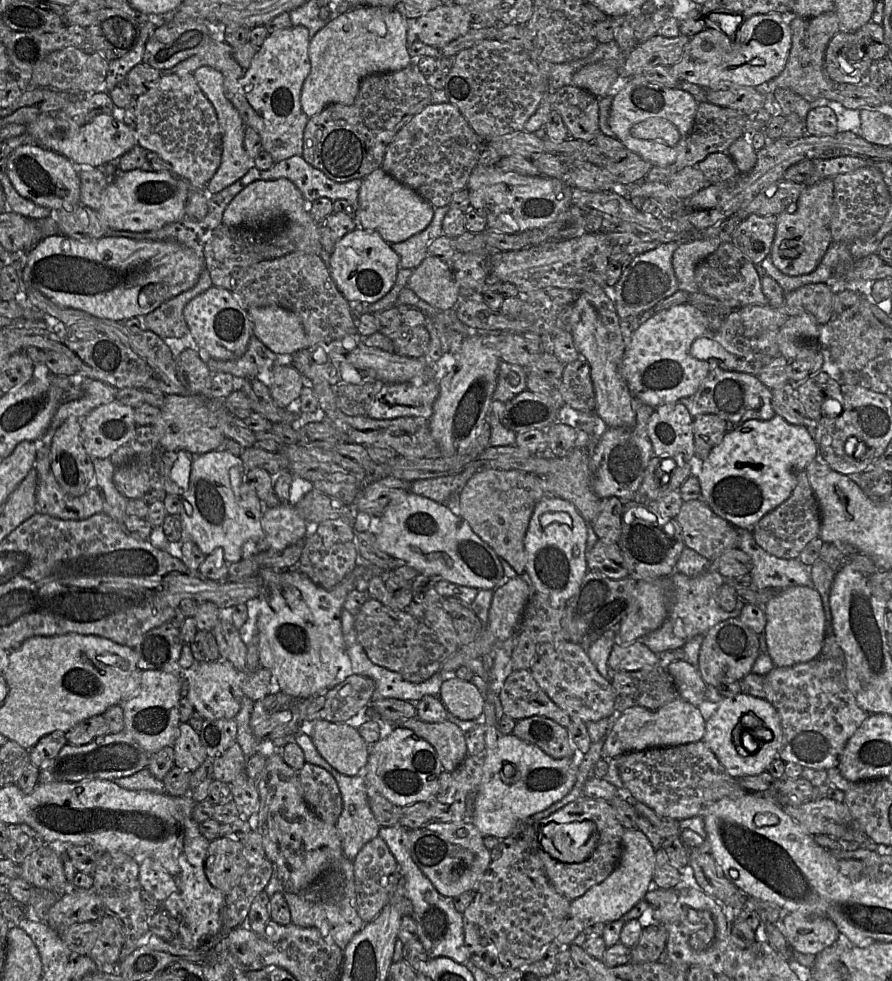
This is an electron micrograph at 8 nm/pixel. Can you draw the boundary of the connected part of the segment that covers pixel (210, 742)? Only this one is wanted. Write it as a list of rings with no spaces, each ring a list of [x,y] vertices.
[[[235,718],[204,719],[198,734],[207,757],[214,759],[236,742]]]

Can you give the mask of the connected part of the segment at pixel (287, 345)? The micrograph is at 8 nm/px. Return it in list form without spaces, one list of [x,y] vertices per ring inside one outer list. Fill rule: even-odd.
[[[247,307],[251,318],[251,334],[256,335],[271,351],[290,355],[306,346],[306,333],[297,313],[280,307]]]

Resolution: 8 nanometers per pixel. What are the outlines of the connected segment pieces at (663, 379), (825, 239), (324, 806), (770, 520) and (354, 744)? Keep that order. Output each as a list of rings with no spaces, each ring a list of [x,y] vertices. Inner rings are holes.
[[[684,303],[664,309],[642,323],[625,348],[621,374],[632,396],[657,408],[677,403],[693,395],[705,381],[713,367],[724,363],[735,366],[733,354],[712,339],[705,313]]]
[[[823,179],[808,186],[795,206],[778,215],[775,239],[770,257],[782,273],[789,276],[809,274],[820,264],[830,244],[834,180]]]
[[[307,762],[298,776],[309,808],[324,822],[336,825],[343,801],[335,778],[324,768]]]
[[[805,471],[798,475],[798,482],[790,497],[766,514],[752,529],[756,543],[767,553],[780,559],[798,559],[806,545],[819,538],[821,514],[817,499]]]
[[[315,720],[302,723],[300,731],[311,736],[320,755],[344,775],[360,774],[368,763],[371,745],[348,723]],[[303,724],[308,724],[308,728]]]

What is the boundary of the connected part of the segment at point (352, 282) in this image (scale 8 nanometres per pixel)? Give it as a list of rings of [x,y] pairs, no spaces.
[[[356,231],[334,247],[330,257],[330,275],[347,302],[376,303],[396,286],[401,276],[401,260],[378,234]]]

